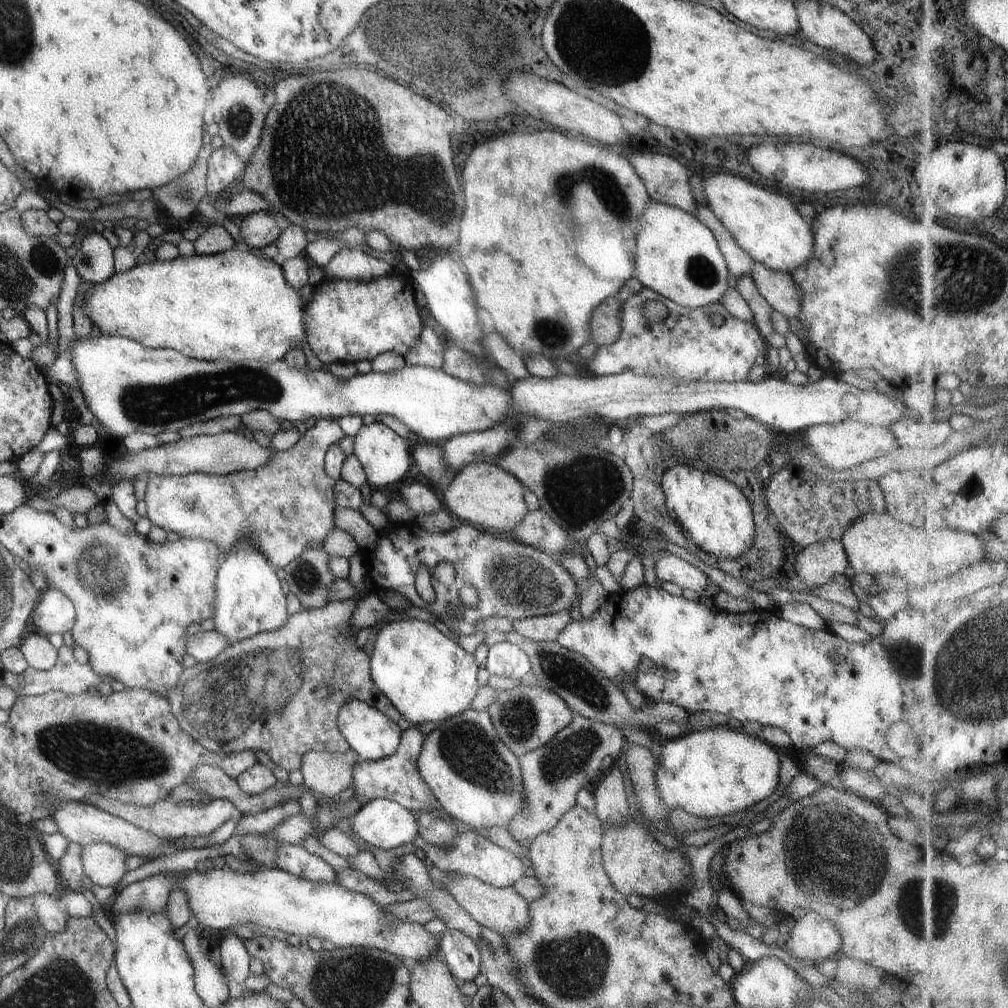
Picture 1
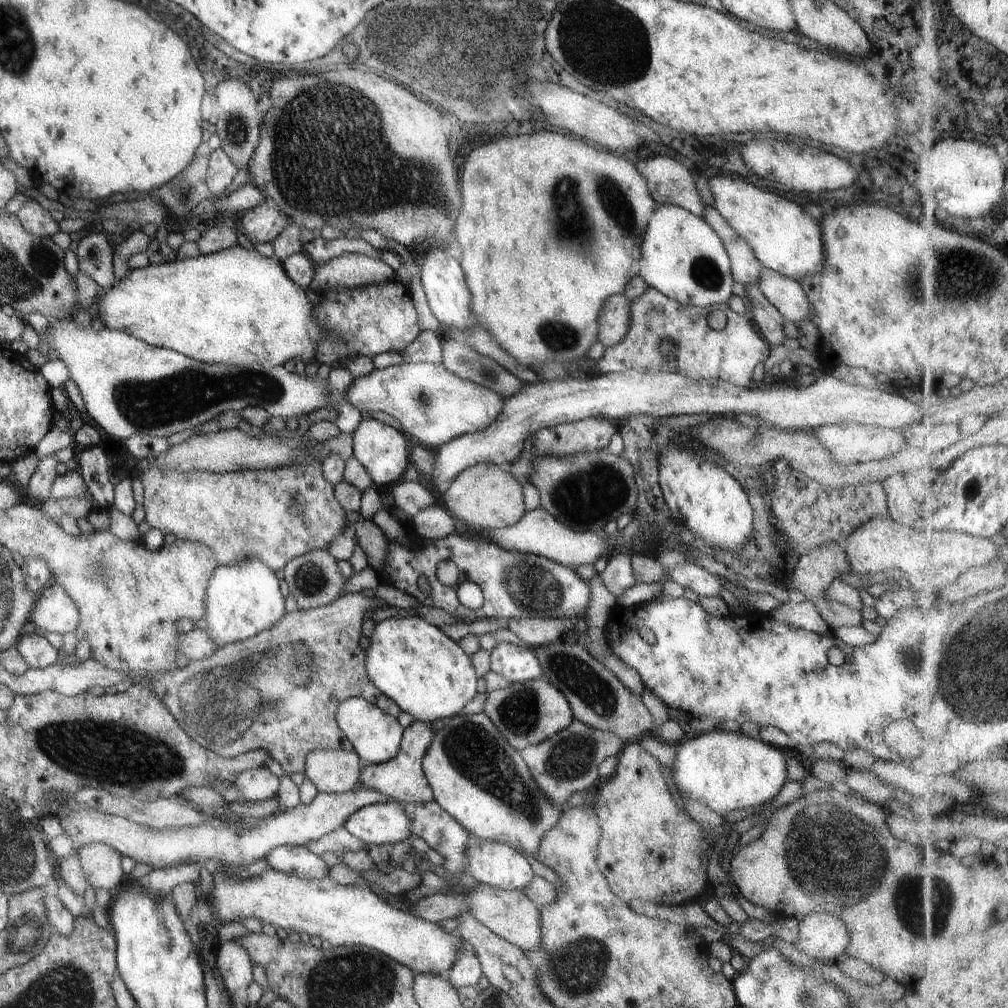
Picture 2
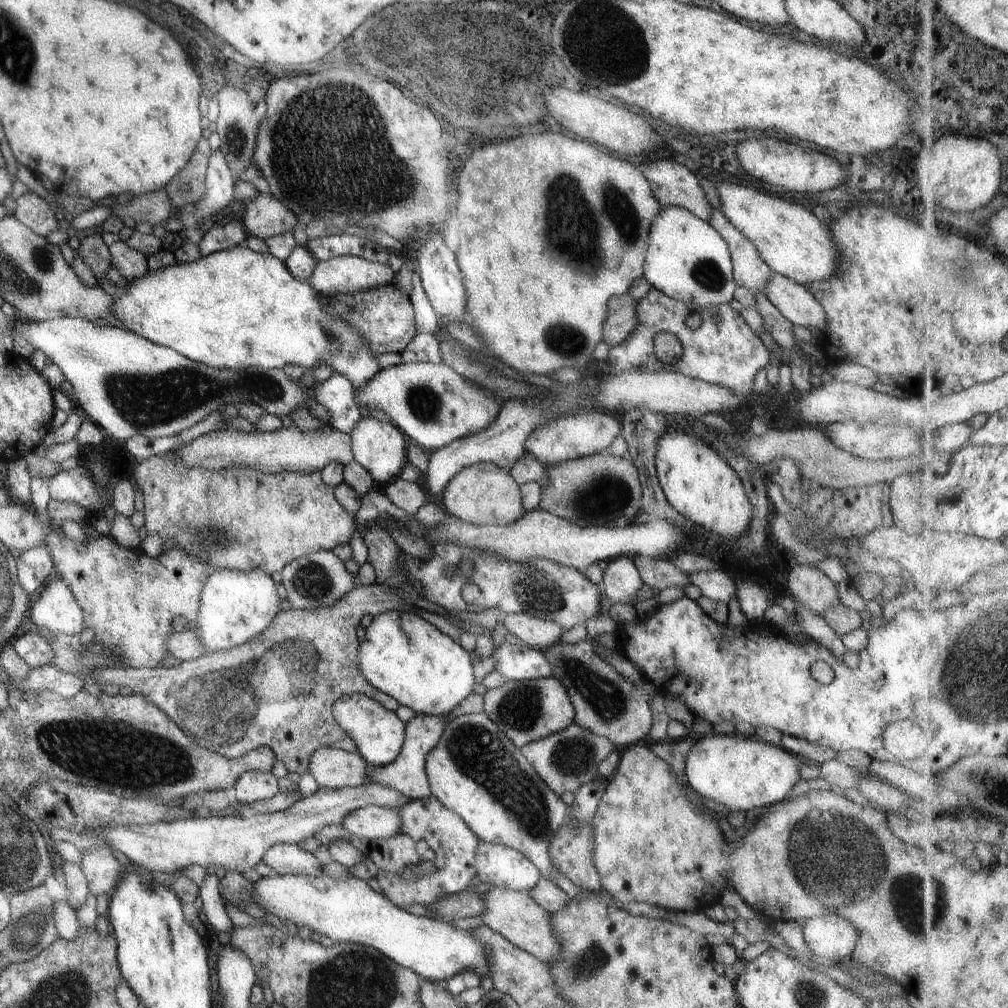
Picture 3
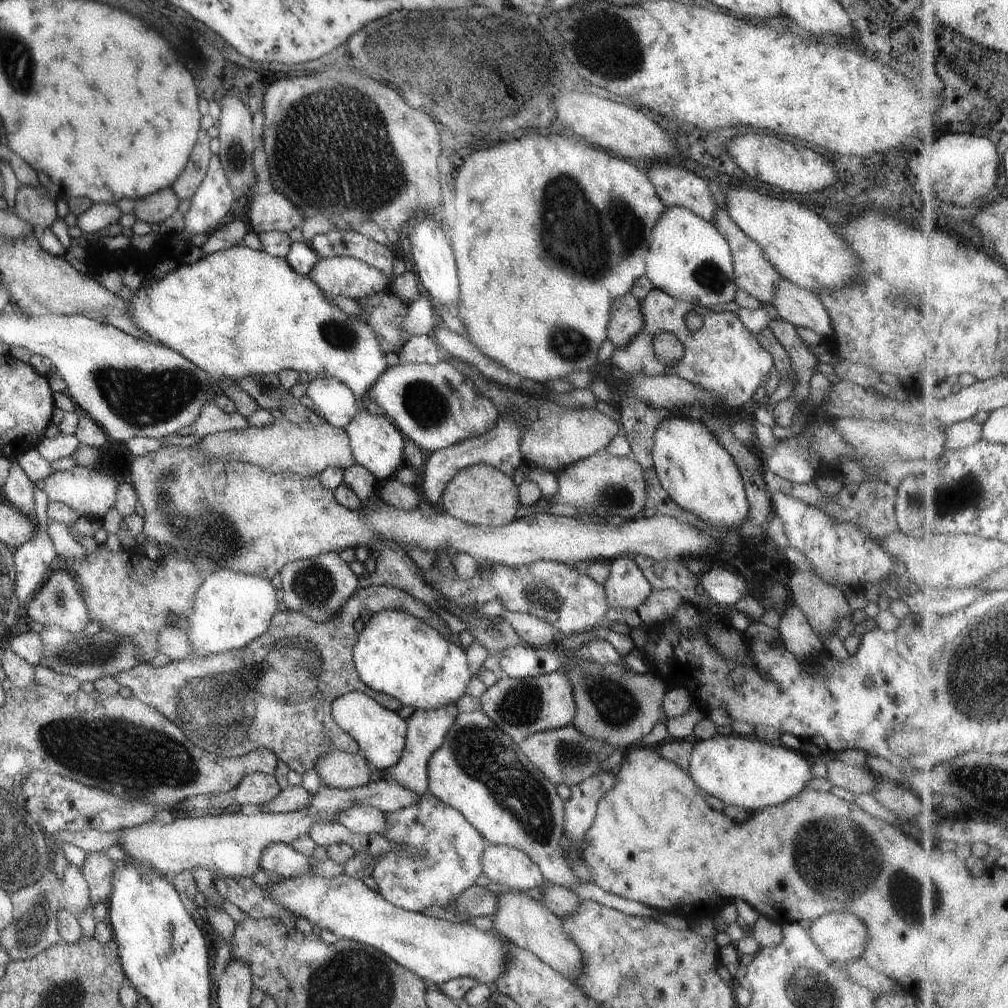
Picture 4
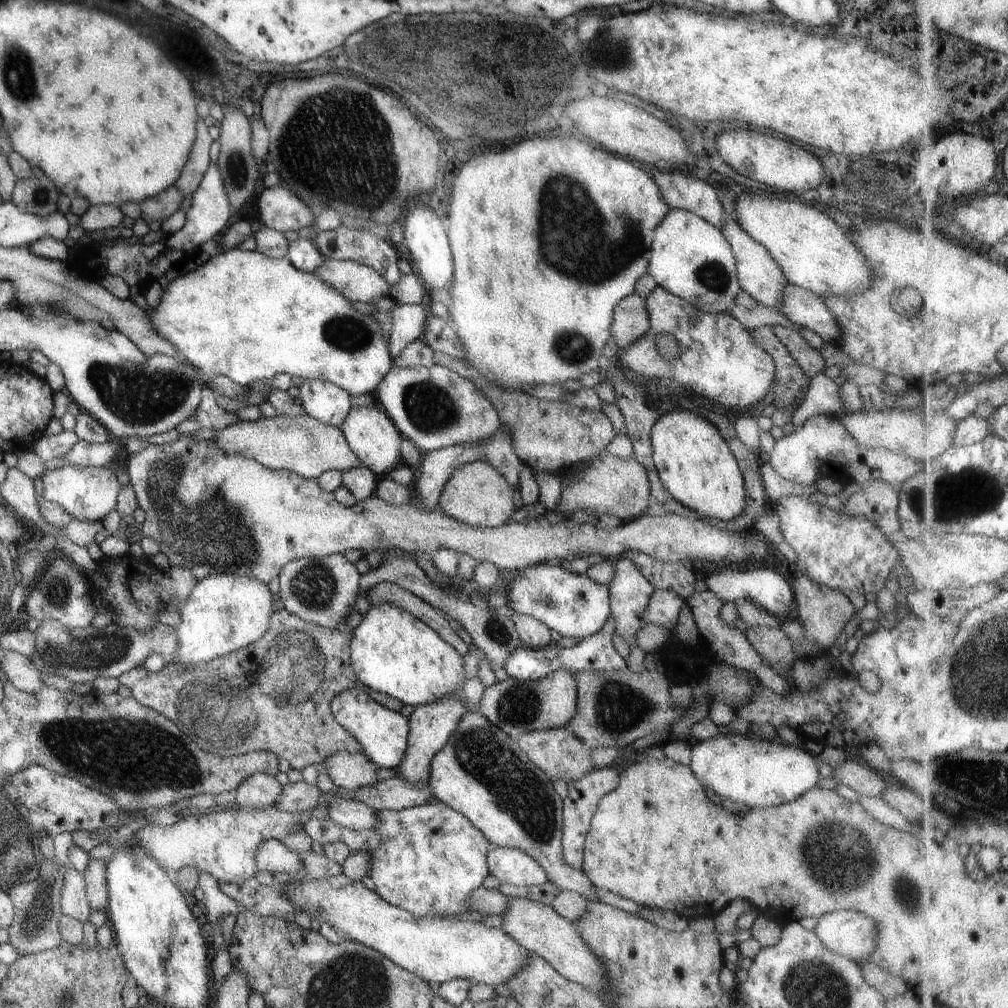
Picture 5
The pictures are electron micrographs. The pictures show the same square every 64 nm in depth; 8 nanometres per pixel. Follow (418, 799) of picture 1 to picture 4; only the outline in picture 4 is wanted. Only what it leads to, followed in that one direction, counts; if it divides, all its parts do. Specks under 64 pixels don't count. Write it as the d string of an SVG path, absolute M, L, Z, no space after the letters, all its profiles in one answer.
M455 703L447 704L443 708L437 708L437 710L414 710L405 720L407 723L407 732L401 756L399 756L399 760L393 766L381 770L381 778L387 780L387 782L395 782L395 784L399 784L399 786L403 786L403 788L419 794L419 796L427 793L427 760L441 746L447 730L449 730L449 726L453 724L453 720L455 720L455 716L457 715Z

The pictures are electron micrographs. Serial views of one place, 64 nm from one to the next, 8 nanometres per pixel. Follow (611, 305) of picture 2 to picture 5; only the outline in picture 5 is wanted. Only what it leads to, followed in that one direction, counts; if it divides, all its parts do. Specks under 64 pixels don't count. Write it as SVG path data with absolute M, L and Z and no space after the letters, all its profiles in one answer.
M629 293L617 301L613 308L613 318L609 326L610 337L615 341L619 351L633 344L649 328L645 299Z

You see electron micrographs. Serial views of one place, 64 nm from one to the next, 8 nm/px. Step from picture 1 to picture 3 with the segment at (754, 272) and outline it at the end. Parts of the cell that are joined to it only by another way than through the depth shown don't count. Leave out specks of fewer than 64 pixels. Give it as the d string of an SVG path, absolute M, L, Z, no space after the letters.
M771 272L763 294L791 324L799 324L807 329L815 328L821 335L825 333L825 314L804 285Z

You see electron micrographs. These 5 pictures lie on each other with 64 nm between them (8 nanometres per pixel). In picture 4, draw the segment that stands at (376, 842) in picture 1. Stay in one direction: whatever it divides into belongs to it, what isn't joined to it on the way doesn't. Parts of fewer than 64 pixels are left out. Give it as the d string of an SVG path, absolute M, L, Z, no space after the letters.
M349 806L341 810L335 821L347 830L357 834L383 834L389 826L385 822L385 813L371 806Z

